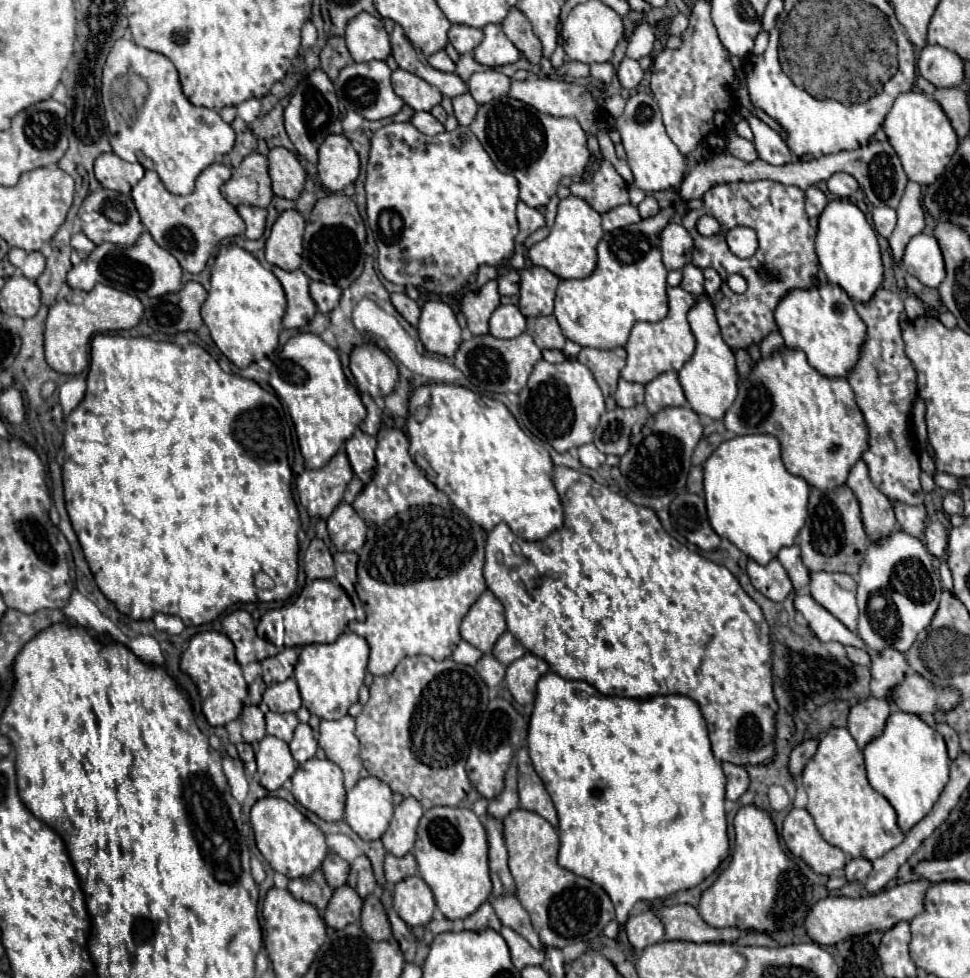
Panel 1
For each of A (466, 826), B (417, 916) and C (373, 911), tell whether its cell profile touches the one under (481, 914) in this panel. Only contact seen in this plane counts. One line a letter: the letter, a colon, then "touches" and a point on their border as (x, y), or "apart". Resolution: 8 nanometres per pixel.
A: touches (475, 910)
B: apart
C: apart

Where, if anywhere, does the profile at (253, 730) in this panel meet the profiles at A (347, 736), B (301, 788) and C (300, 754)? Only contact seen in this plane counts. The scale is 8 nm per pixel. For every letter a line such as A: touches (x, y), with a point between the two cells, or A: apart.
A: apart
B: apart
C: apart

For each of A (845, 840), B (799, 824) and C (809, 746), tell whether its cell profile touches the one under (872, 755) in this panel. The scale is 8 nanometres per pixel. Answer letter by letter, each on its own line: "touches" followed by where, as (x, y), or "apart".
A: touches (881, 794)
B: apart
C: apart

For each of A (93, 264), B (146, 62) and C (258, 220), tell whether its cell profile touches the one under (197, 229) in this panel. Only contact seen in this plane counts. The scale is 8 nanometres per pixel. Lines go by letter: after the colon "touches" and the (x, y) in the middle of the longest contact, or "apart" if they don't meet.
A: touches (165, 249)
B: touches (172, 192)
C: touches (242, 219)

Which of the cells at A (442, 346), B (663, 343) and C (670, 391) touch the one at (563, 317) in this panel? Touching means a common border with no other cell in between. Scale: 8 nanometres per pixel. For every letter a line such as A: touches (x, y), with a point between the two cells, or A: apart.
A: apart
B: touches (650, 321)
C: apart

